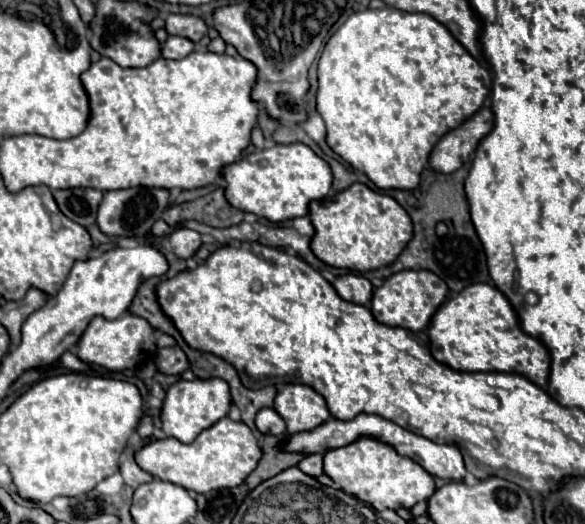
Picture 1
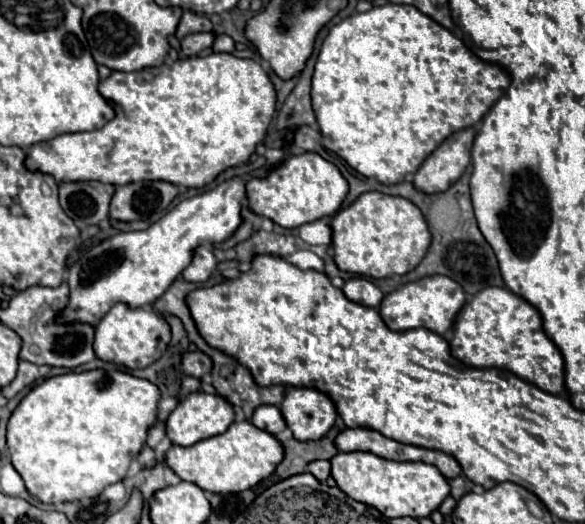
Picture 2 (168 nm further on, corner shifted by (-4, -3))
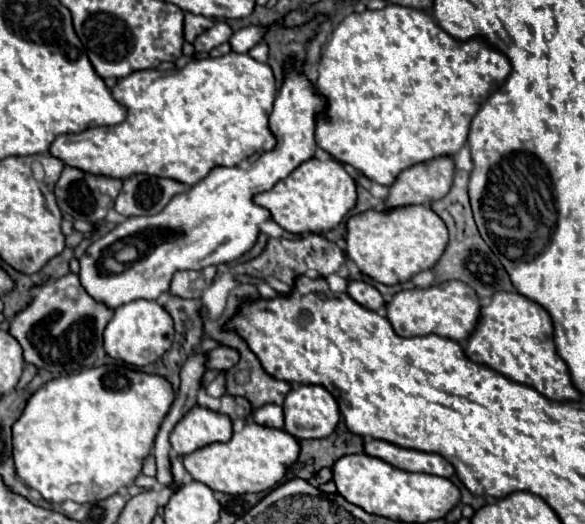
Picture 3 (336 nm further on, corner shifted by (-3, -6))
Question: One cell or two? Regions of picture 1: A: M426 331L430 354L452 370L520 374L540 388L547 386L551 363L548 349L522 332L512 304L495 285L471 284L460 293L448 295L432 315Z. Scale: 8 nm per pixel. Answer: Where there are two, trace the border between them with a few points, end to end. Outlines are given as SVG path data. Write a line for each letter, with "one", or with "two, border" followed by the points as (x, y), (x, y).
A: one

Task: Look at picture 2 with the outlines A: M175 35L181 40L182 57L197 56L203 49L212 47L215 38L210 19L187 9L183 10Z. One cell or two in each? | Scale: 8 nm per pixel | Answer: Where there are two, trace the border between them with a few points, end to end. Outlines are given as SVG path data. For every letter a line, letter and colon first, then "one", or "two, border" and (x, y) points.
A: two, border (212, 32), (191, 32), (181, 40)

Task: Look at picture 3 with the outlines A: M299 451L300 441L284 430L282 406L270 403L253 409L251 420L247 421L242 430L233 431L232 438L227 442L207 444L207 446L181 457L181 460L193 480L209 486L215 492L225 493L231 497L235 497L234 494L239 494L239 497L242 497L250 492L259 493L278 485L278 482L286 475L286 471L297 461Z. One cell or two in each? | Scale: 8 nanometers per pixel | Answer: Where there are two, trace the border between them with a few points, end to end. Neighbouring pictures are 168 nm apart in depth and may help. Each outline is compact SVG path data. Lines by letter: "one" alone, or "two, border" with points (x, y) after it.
A: two, border (251, 420), (261, 425), (283, 429)

